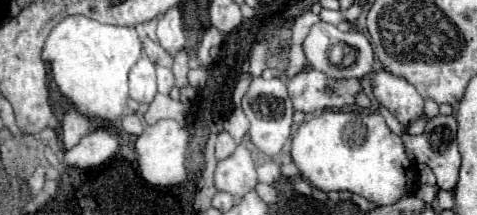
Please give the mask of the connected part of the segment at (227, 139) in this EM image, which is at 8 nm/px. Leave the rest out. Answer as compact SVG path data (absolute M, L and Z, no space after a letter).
M221 132L221 134L219 134L219 138L217 138L217 146L215 146L217 158L219 158L219 160L223 160L223 158L231 156L235 148L237 148L237 142L231 138L231 134Z

